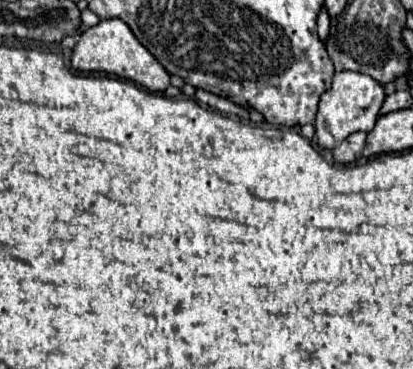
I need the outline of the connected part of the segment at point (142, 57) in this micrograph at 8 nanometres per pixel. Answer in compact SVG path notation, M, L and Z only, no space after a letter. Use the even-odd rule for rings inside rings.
M120 18L102 20L100 24L86 28L72 52L72 68L80 73L106 72L120 78L128 78L136 85L147 88L152 93L164 93L170 86L170 74L164 66L134 38L132 30Z

